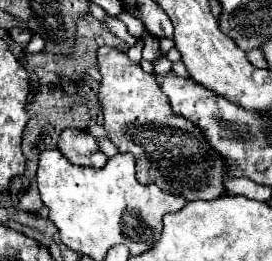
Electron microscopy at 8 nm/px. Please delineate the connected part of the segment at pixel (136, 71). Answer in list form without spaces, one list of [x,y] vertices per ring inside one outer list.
[[[101,47],[97,51],[105,129],[111,143],[121,153],[133,153],[137,161],[137,181],[153,183],[165,193],[181,195],[187,201],[217,199],[227,195],[225,179],[227,161],[205,141],[205,135],[197,125],[181,115],[175,115],[169,99],[157,85],[157,77],[149,75],[135,65],[125,53],[113,47]]]

